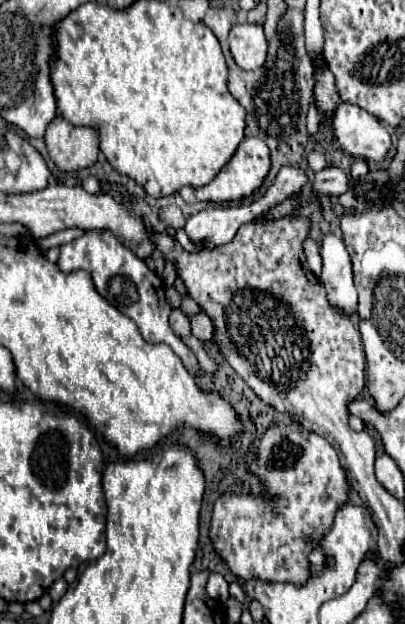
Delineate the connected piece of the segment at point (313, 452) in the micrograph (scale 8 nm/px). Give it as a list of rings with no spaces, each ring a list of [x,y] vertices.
[[[298,422],[292,424],[274,424],[268,428],[260,440],[258,456],[252,462],[252,472],[258,474],[262,484],[266,486],[270,498],[254,498],[254,496],[236,496],[224,494],[214,504],[214,518],[210,526],[210,538],[216,552],[228,564],[228,568],[242,580],[260,578],[268,582],[292,582],[304,584],[310,574],[308,554],[318,544],[318,540],[330,530],[334,520],[334,510],[348,502],[348,482],[346,474],[340,466],[338,454],[334,446]]]

